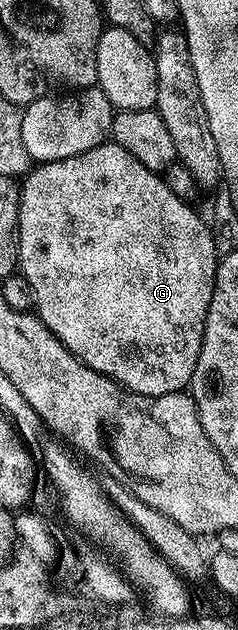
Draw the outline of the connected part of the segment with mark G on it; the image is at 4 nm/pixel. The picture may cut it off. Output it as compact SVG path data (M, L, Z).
M106 141L100 143L95 149L87 149L87 153L79 153L75 157L67 157L63 161L51 161L34 166L30 173L24 176L23 182L20 184L21 200L19 201L19 233L17 234L17 258L19 260L20 274L27 277L27 281L31 281L31 289L35 289L35 314L47 329L51 329L53 336L61 342L65 348L71 352L79 361L83 361L91 369L95 369L99 373L103 373L109 379L114 379L121 387L125 387L128 391L134 391L140 395L150 395L151 397L159 397L167 393L175 393L176 391L185 391L192 384L193 374L195 373L195 361L199 361L199 349L203 345L203 329L207 321L207 309L211 305L211 293L215 289L215 273L219 262L219 243L215 238L214 232L211 230L210 224L205 223L192 211L190 204L184 199L175 197L175 193L171 193L171 189L167 189L164 178L158 172L147 169L147 165L143 165L143 161L135 161L135 157L131 157L131 153L127 153L127 149L123 149L118 143Z

